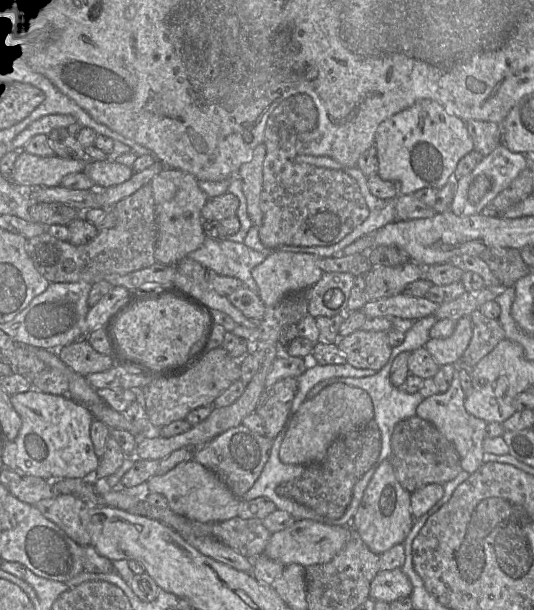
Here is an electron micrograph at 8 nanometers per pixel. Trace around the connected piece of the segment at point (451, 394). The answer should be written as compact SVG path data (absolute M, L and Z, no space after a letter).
M454 366L454 378L448 390L423 399L416 409L416 416L432 424L458 452L463 471L475 472L483 464L483 441L487 437L487 423L465 409L465 393L458 378L457 366Z

